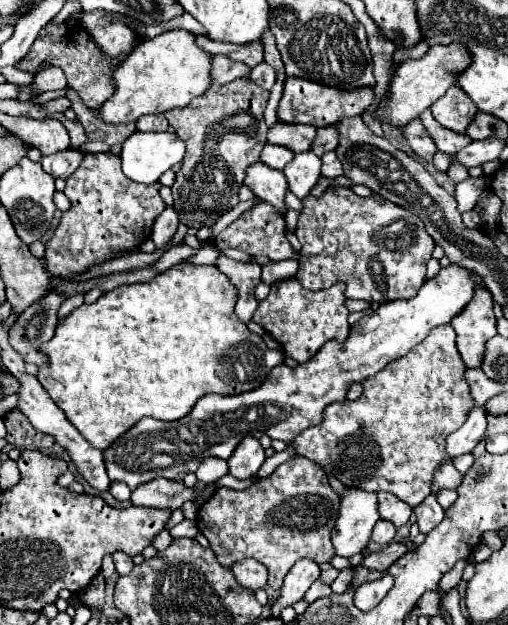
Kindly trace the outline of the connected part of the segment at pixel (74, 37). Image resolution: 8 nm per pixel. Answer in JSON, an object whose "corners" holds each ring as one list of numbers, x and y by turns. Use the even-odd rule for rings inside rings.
{"corners":[[64,21,62,25,48,23,40,31,38,39,34,41,30,53,18,63,18,69,24,69,28,73,36,73,38,67,40,67,40,63,44,63,44,61,48,61,50,65,60,67,66,73,68,85,74,91,78,91,82,103,88,109,98,109,114,93,114,87,112,87,112,71,118,67,120,59,118,61,106,59,98,51,98,47,94,45,92,37,88,35,88,31,80,23,74,23,74,21]]}

